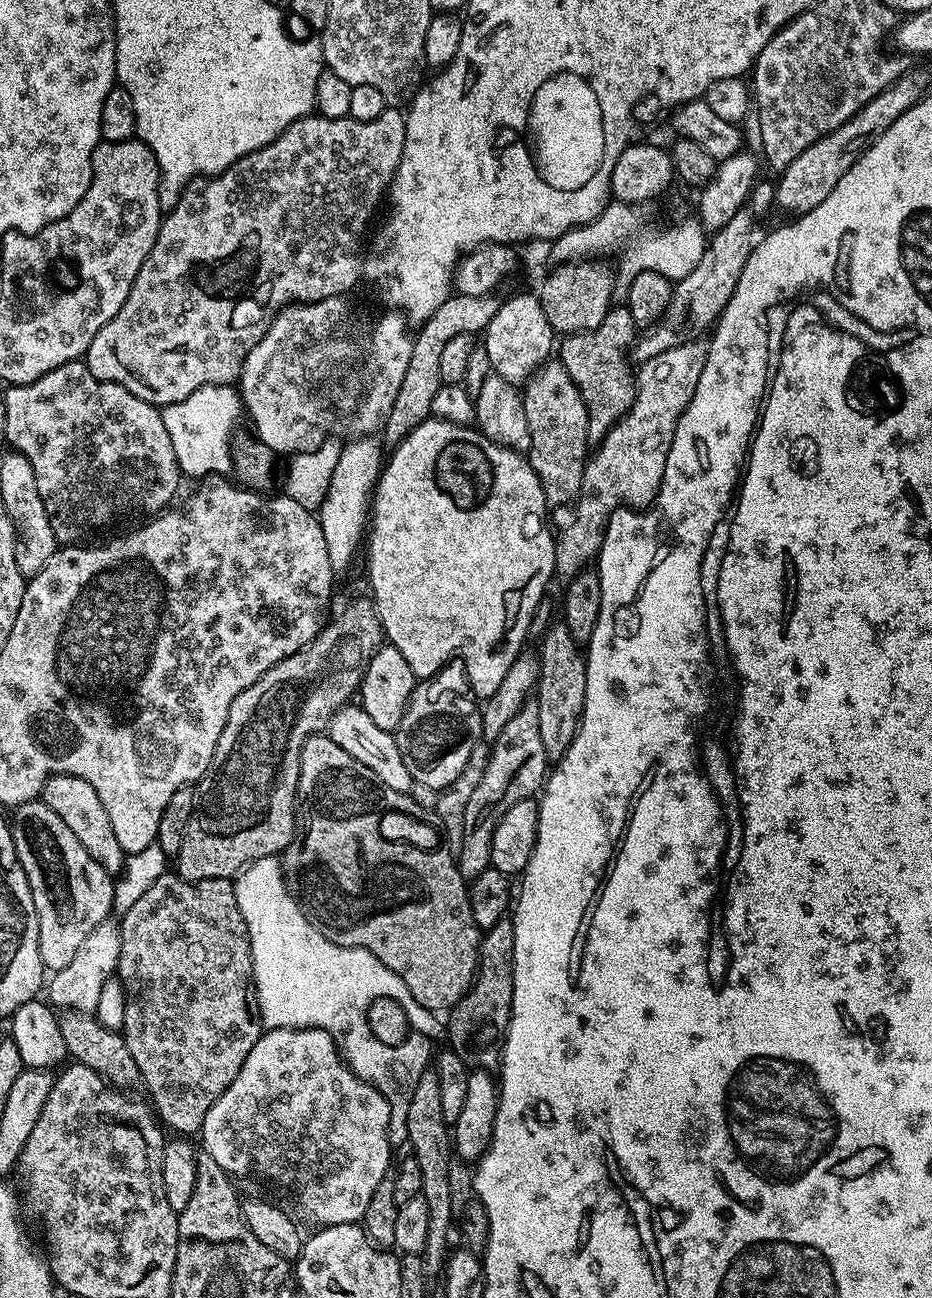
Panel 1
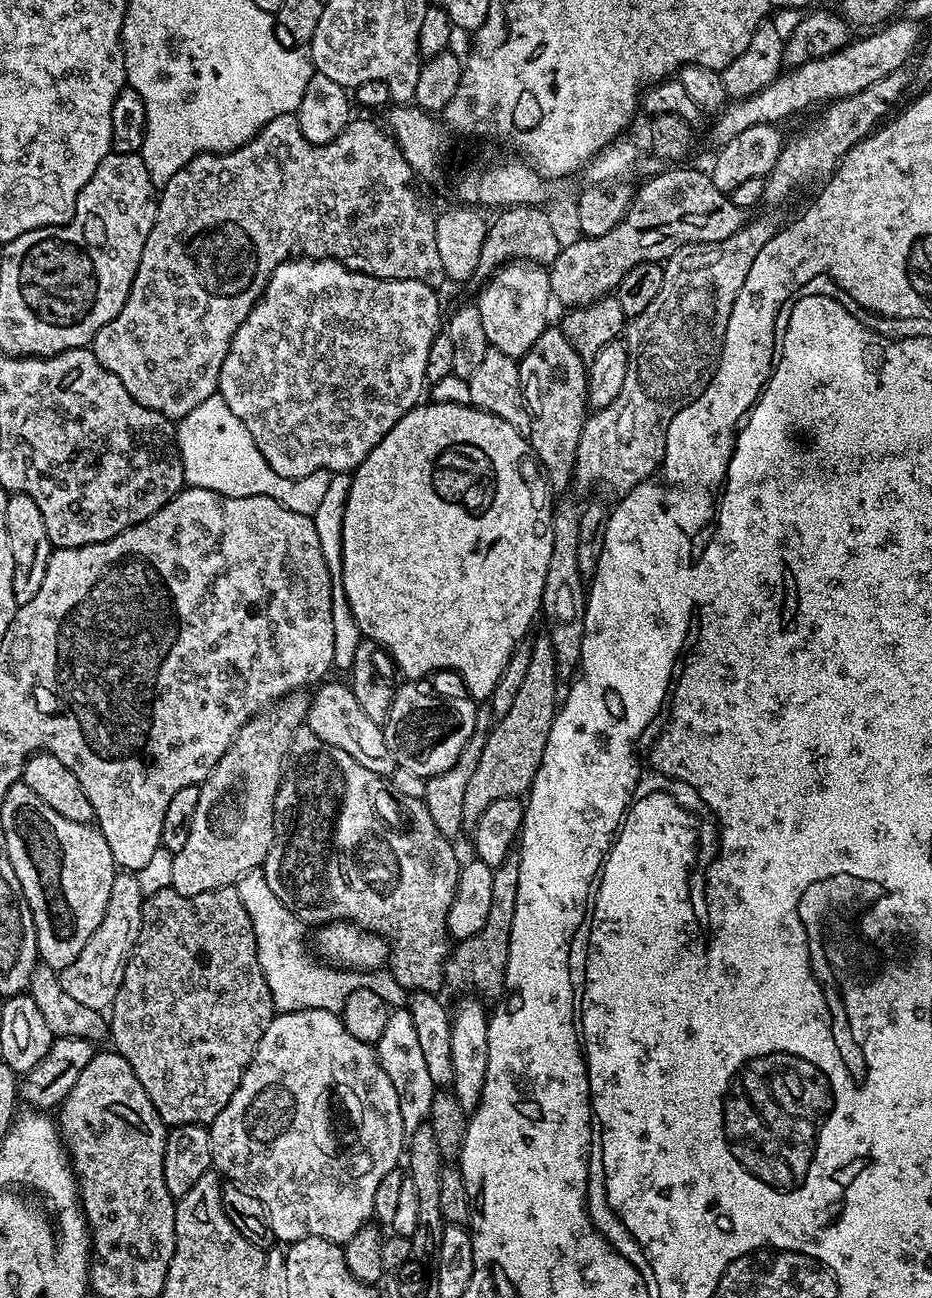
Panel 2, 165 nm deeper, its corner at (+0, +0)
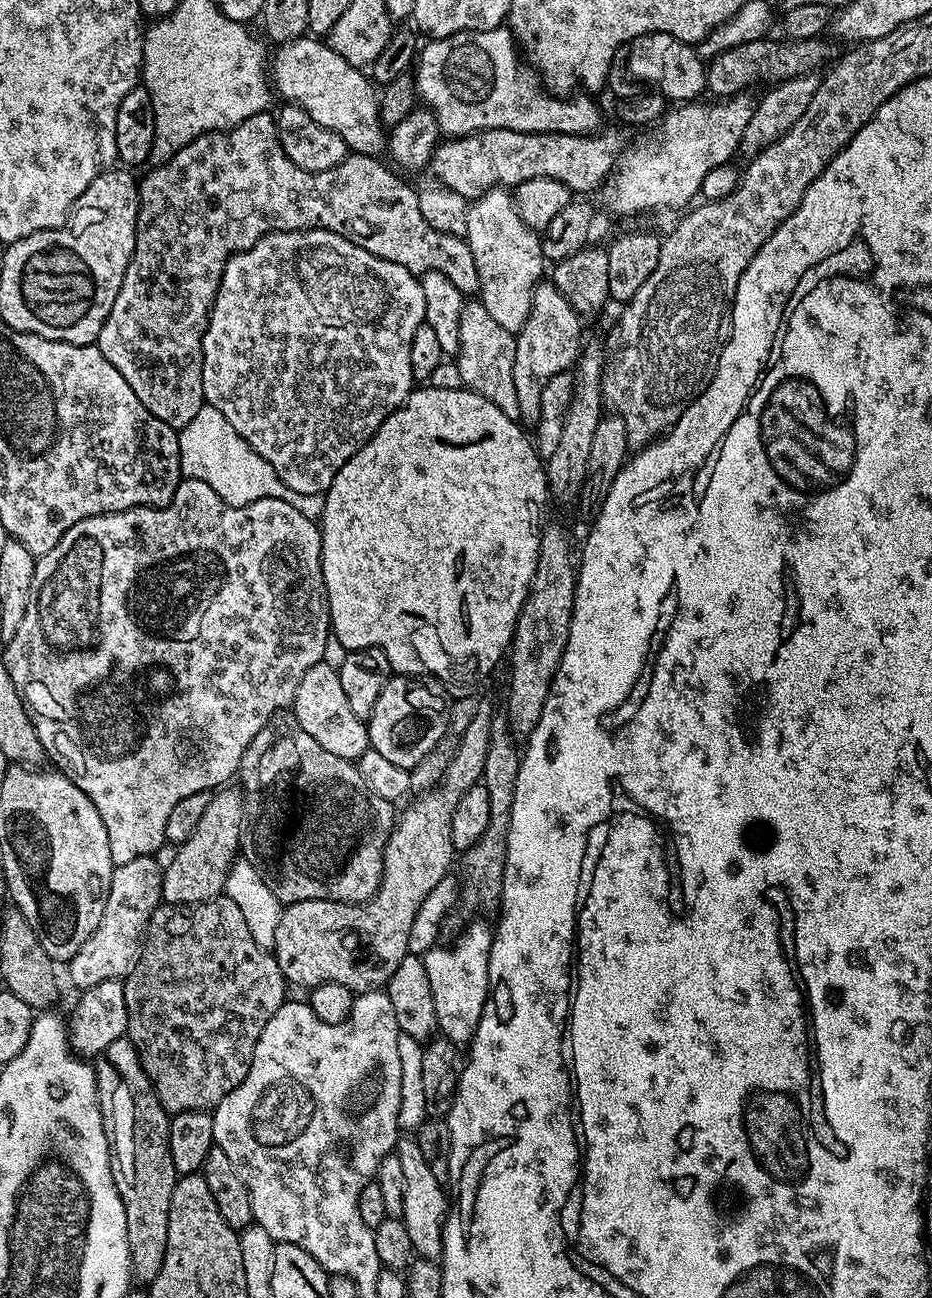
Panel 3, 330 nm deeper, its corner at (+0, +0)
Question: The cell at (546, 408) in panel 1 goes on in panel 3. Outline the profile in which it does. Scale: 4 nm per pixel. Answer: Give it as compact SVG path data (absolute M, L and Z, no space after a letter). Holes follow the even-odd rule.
M550 282L537 284L534 298L530 298L530 314L526 326L515 333L516 349L514 350L514 386L518 390L520 420L525 425L535 425L542 406L542 390L550 378L559 372L567 372L575 365L581 351L580 324L582 318L572 309L570 302Z

